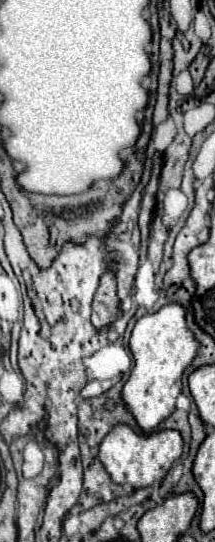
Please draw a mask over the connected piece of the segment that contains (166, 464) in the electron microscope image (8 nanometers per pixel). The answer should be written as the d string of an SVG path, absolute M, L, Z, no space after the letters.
M115 424L113 430L103 438L99 448L99 460L103 462L105 470L109 472L115 484L129 484L133 488L151 486L157 480L163 480L169 472L171 464L183 452L183 438L179 430L161 430L153 434L137 434L127 424Z

